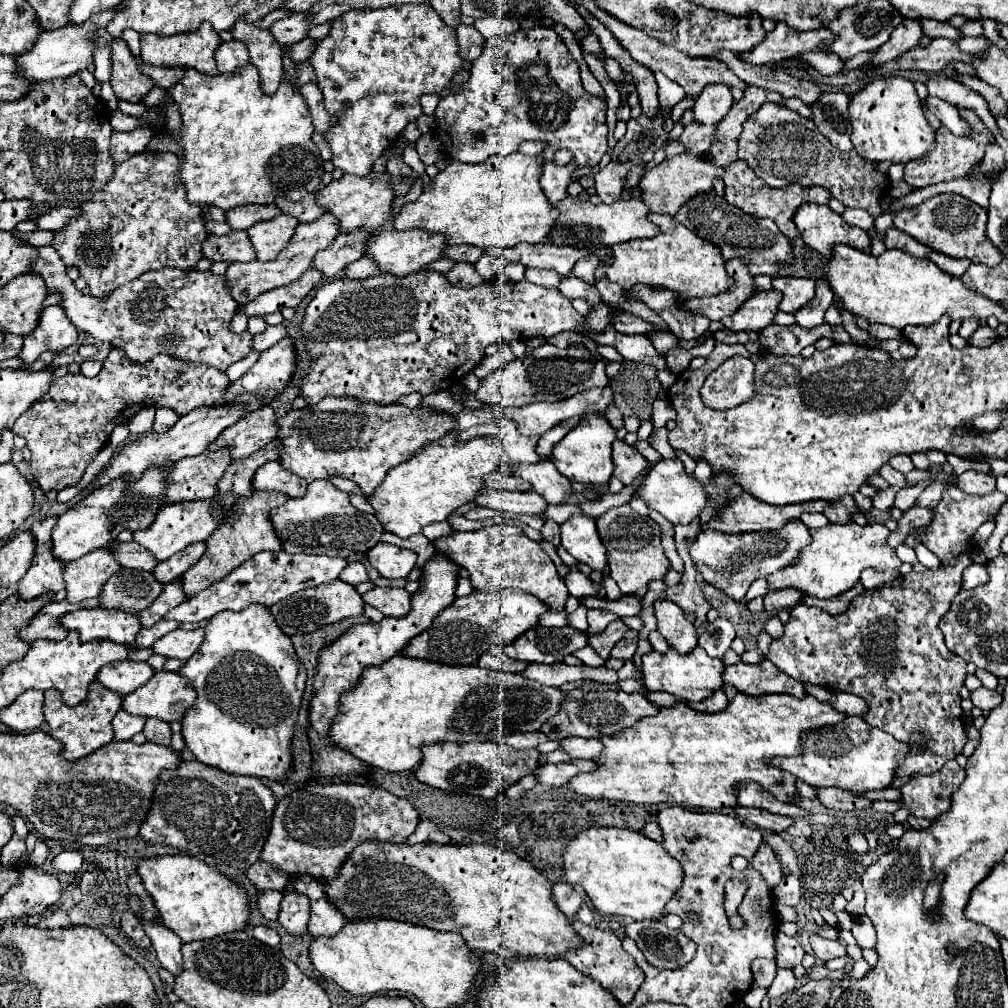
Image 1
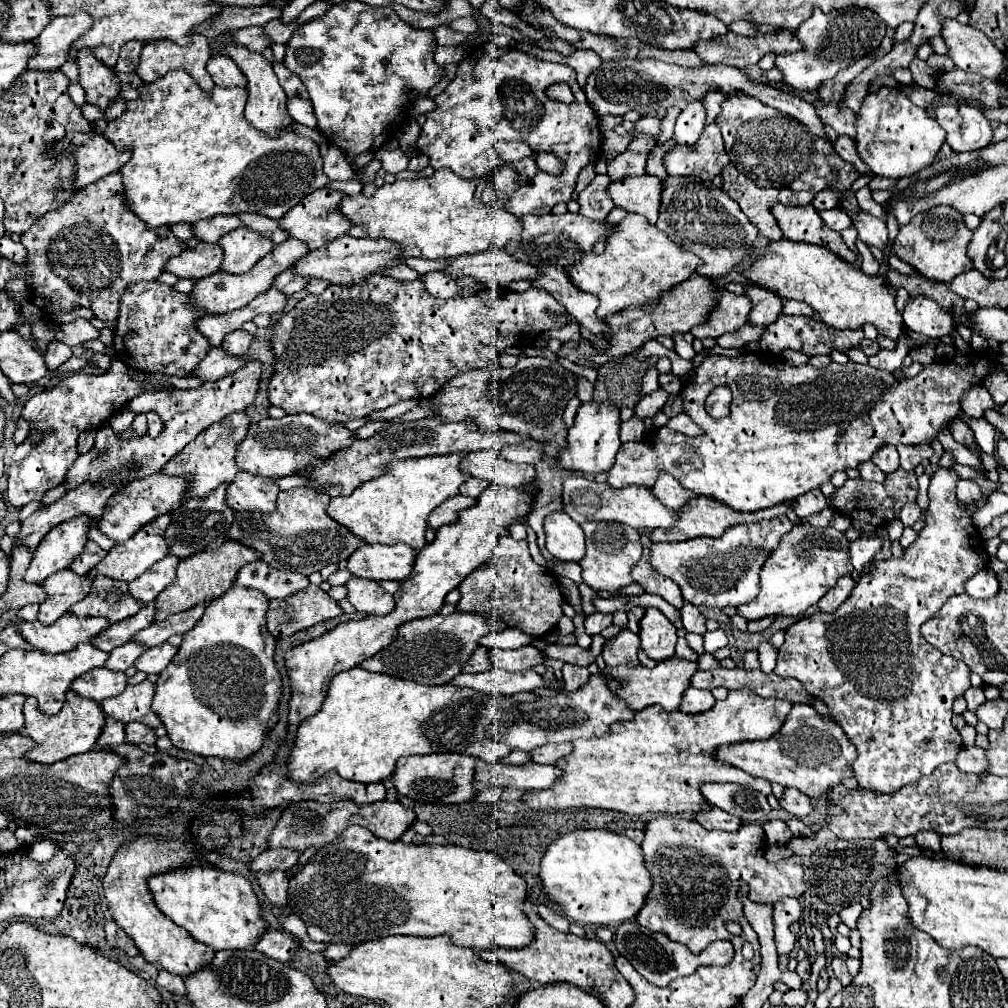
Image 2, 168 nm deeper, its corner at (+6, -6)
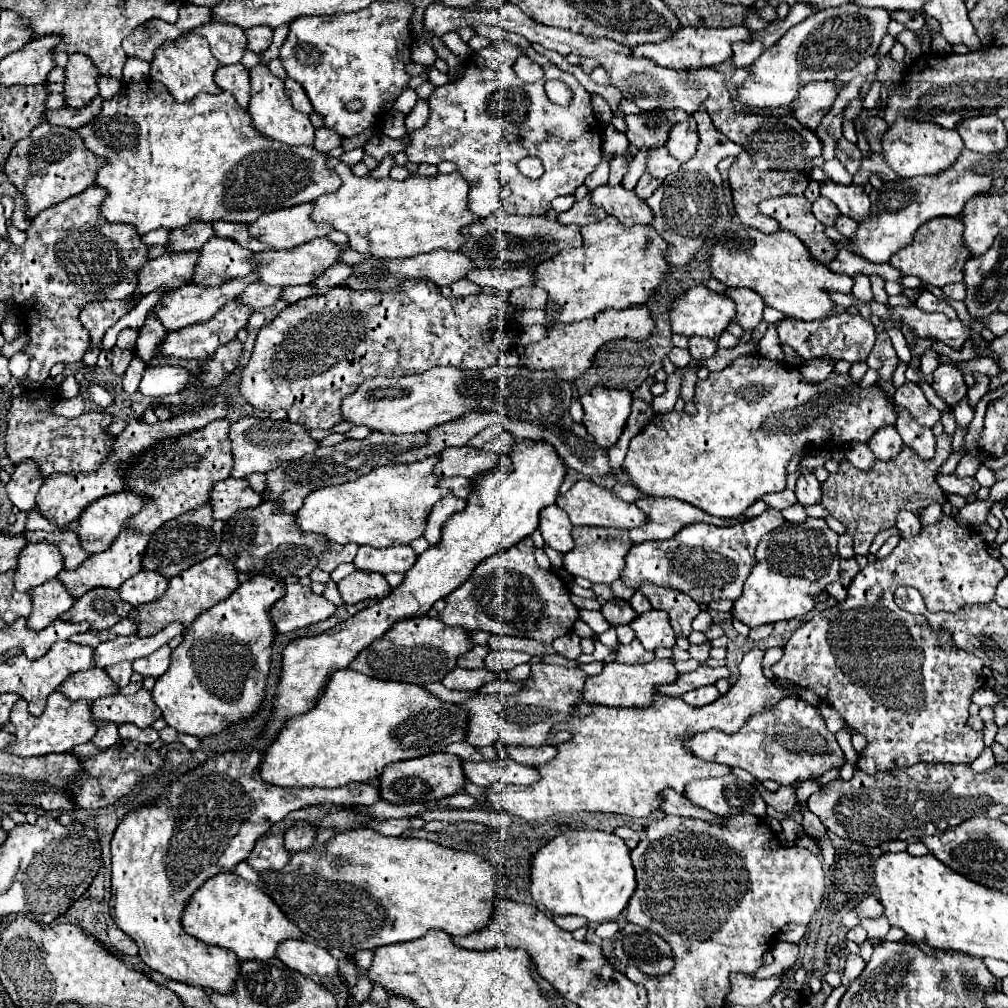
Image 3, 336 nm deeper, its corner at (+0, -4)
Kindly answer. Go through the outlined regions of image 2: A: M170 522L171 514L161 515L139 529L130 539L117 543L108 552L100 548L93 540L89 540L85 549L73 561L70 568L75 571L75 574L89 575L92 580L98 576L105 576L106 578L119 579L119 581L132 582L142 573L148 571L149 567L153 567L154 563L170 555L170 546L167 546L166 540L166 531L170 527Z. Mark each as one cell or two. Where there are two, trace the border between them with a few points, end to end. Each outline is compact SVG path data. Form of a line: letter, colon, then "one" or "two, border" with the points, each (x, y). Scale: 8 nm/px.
A: two, border (107, 552), (99, 563), (89, 574)

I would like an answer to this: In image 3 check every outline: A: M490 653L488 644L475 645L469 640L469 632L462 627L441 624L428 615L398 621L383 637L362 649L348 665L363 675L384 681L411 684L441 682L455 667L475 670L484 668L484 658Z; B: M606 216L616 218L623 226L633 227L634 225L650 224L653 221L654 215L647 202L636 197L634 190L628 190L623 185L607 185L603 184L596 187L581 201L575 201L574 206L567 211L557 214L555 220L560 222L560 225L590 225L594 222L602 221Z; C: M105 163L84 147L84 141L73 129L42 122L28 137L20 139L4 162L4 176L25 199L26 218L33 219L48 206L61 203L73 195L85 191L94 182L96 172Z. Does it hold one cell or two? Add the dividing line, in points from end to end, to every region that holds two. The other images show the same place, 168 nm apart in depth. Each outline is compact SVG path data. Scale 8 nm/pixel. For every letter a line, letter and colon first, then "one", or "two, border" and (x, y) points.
A: two, border (474, 644), (456, 660), (457, 666)
B: two, border (589, 194), (589, 200), (601, 207), (606, 215)
C: one

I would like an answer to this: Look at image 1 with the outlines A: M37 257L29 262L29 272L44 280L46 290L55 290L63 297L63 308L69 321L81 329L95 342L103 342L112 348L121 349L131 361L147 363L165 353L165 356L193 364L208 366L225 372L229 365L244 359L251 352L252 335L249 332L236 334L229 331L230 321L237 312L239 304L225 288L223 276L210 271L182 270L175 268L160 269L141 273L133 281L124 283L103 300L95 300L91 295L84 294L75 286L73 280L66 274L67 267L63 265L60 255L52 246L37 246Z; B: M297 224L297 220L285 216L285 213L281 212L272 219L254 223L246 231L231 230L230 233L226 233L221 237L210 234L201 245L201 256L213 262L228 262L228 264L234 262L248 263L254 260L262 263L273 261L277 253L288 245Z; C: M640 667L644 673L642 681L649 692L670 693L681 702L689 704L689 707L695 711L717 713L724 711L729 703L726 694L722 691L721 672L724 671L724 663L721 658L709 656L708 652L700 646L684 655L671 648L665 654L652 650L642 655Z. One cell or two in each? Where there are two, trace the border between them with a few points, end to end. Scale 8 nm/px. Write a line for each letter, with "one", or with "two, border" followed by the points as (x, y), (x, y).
A: one
B: two, border (246, 231), (245, 233), (255, 255), (255, 260)
C: two, border (721, 688), (718, 687), (702, 700), (692, 701), (689, 704)

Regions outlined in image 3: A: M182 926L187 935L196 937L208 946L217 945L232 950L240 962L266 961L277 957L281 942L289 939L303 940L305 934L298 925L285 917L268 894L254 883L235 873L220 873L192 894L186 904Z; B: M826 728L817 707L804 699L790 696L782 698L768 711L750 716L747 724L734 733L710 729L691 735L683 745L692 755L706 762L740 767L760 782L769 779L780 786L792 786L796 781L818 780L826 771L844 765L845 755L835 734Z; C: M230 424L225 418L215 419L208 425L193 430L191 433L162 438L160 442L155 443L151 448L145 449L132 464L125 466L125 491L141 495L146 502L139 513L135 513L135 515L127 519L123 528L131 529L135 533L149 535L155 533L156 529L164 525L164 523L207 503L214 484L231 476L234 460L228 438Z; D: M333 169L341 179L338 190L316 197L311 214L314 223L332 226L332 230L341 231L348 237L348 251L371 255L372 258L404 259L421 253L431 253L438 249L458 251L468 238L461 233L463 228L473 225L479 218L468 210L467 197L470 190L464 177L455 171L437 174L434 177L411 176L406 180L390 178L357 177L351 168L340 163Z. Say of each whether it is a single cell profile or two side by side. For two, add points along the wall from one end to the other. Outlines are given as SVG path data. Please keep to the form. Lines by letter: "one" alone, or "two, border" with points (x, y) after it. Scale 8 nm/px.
A: one
B: one
C: one
D: one

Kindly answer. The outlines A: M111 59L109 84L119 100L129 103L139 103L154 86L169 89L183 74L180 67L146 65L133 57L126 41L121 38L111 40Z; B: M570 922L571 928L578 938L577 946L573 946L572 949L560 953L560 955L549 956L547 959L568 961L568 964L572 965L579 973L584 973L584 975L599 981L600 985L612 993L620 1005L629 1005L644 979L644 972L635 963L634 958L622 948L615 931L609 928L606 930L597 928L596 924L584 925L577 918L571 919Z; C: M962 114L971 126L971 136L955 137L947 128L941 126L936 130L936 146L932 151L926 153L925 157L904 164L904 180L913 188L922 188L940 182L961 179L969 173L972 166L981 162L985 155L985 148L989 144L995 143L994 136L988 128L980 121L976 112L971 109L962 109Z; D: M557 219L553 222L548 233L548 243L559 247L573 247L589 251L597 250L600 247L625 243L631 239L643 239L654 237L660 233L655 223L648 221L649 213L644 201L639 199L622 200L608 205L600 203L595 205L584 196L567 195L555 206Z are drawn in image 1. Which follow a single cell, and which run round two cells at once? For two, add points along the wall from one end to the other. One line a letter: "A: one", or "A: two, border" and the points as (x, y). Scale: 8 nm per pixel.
A: two, border (141, 62), (138, 67), (155, 85)
B: one
C: one
D: one

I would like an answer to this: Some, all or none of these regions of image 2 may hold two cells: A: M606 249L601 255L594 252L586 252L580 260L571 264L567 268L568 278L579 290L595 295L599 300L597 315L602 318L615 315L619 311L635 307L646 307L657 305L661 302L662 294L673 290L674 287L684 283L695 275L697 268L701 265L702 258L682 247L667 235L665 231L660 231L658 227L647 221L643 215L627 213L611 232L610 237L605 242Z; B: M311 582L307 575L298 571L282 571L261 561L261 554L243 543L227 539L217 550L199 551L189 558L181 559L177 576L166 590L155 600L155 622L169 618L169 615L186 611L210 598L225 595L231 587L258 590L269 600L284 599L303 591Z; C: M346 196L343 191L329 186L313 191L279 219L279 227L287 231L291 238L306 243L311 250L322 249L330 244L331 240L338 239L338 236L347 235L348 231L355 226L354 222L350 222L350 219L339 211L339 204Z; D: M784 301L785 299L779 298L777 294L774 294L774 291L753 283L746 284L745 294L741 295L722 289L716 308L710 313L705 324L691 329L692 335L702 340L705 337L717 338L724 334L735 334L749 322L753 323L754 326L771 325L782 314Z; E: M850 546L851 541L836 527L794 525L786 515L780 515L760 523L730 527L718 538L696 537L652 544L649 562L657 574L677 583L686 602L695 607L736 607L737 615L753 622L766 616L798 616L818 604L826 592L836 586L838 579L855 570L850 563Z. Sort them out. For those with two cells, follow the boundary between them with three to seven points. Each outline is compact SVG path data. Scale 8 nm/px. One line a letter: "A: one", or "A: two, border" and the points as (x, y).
A: one
B: two, border (260, 560), (253, 560), (244, 564), (237, 571), (231, 586)
C: one
D: two, border (746, 294), (752, 303), (748, 316), (749, 321)
E: two, border (794, 525), (762, 564), (758, 579), (759, 591), (737, 608)

